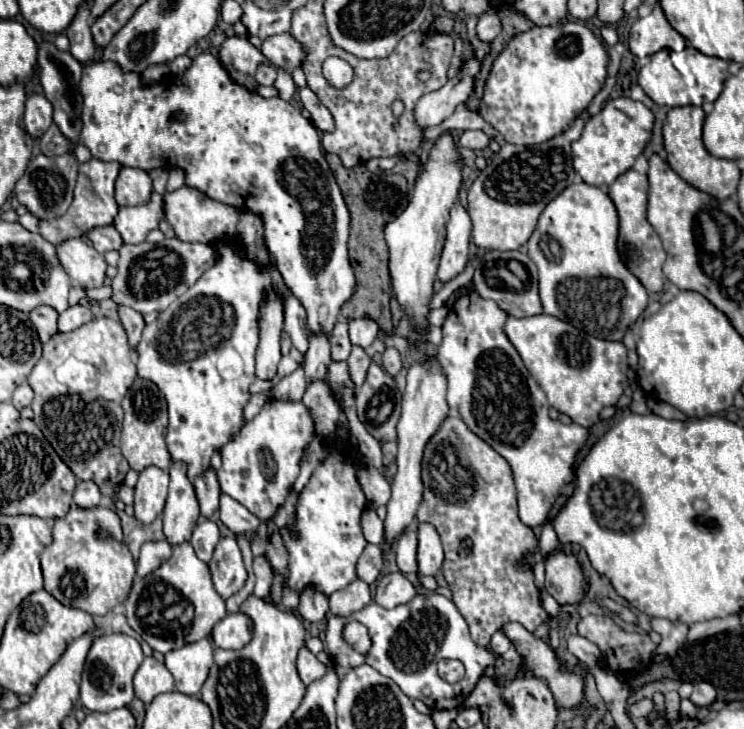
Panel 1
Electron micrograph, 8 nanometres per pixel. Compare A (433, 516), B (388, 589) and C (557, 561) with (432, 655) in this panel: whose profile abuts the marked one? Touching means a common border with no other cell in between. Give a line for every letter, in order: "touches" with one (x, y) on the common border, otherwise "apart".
A: touches (467, 625)
B: touches (396, 605)
C: apart

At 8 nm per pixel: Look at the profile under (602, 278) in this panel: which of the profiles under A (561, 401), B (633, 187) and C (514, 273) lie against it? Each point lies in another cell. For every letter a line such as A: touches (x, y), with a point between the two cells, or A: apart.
A: touches (580, 329)
B: touches (617, 248)
C: touches (537, 279)

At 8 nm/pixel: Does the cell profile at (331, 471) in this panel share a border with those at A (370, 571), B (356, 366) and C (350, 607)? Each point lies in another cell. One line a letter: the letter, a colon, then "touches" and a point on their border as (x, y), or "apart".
A: touches (358, 559)
B: apart
C: touches (344, 587)

